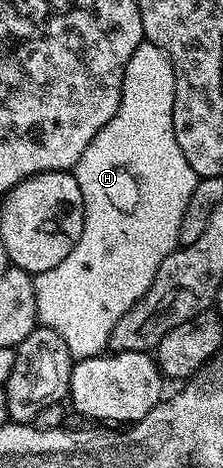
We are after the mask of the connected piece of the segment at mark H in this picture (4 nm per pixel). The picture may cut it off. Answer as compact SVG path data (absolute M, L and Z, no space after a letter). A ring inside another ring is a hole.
M143 42L132 54L124 70L120 106L109 122L92 138L88 150L80 154L72 171L84 198L84 226L76 246L68 258L52 270L34 276L36 310L41 327L56 330L64 338L75 361L103 355L110 341L112 330L124 314L152 286L159 266L179 247L180 218L184 206L192 198L199 176L188 166L188 158L176 142L172 126L174 105L174 71L166 52L156 45Z

